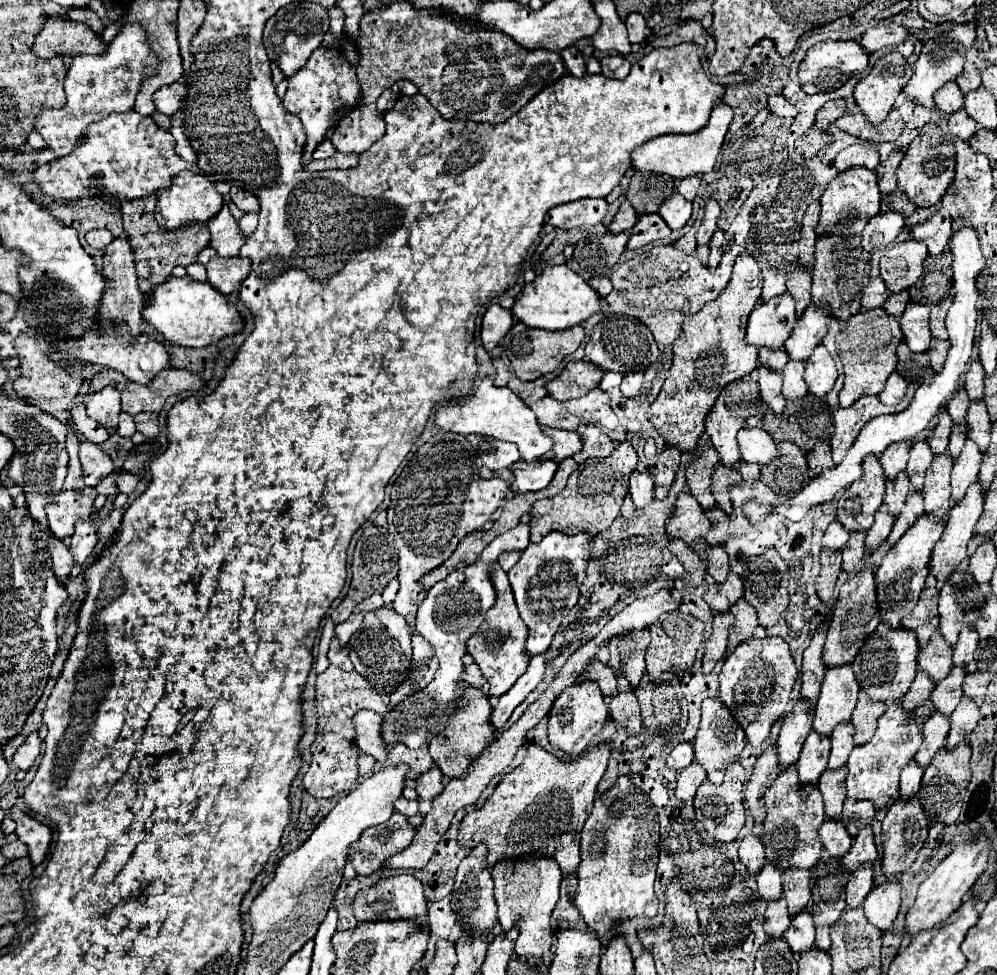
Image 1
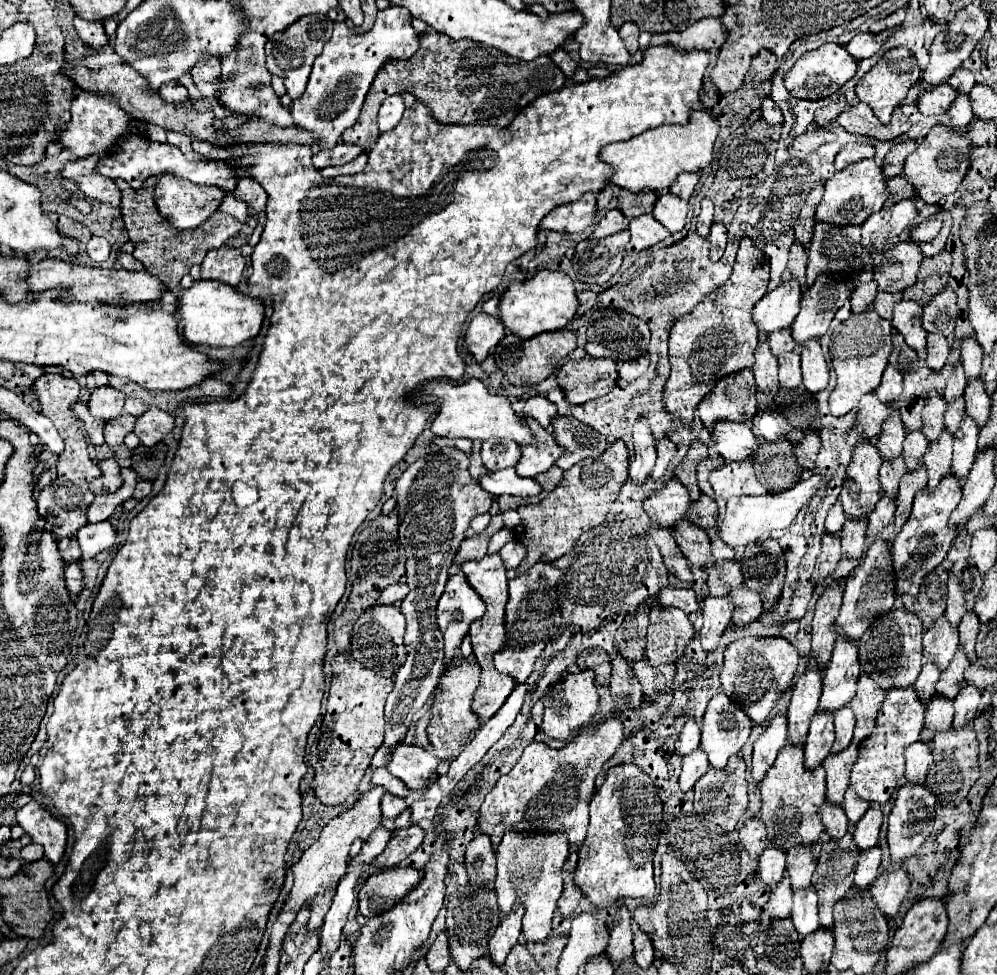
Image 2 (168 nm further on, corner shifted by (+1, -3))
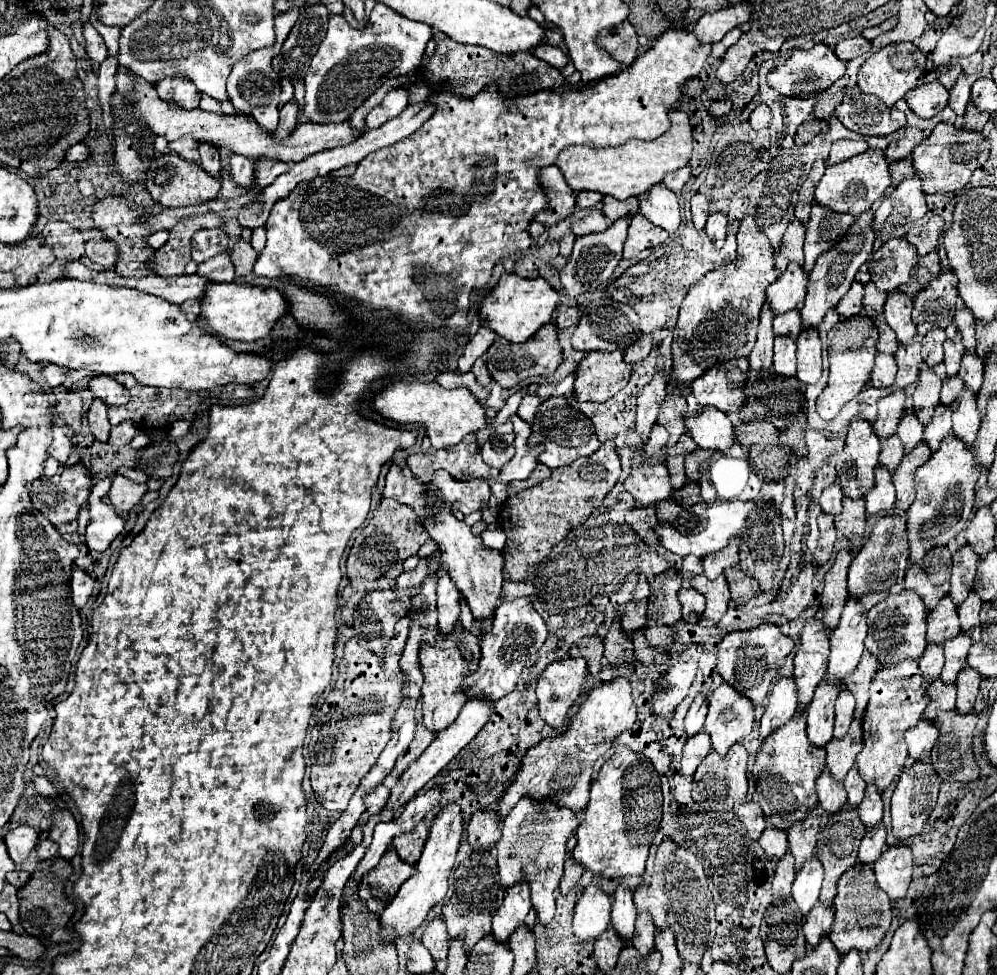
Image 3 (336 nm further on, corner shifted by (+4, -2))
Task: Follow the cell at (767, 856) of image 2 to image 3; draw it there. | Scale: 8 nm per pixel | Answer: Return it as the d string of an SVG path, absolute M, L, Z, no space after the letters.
M767 827L763 831L763 835L759 837L759 845L765 851L765 857L769 861L779 863L787 853L787 833L783 833L775 827Z

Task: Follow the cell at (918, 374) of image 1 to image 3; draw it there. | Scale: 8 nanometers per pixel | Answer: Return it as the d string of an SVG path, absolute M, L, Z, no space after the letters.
M875 319L875 325L879 329L879 343L877 343L877 349L881 353L887 353L887 355L895 355L897 347L899 347L899 341L895 337L895 331L885 323L885 319Z

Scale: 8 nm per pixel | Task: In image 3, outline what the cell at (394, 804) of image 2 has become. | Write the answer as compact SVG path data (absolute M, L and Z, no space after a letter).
M379 785L379 787L375 787L375 791L371 791L371 793L365 797L365 807L367 807L367 811L369 811L371 815L377 815L377 813L383 811L387 799L389 799L389 789L387 789L385 785Z

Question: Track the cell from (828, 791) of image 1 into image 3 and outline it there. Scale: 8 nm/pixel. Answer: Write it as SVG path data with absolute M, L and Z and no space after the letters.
M853 721L847 735L843 739L831 739L825 745L827 751L827 771L835 781L843 781L849 769L855 763L855 757L863 749L863 739L861 739L861 723Z

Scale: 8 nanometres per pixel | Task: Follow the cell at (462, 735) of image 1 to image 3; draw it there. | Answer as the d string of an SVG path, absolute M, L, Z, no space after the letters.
M461 625L455 627L455 631L451 635L437 635L437 645L429 647L427 643L421 645L421 671L423 671L423 687L421 687L421 695L423 695L423 725L431 731L431 733L439 733L443 729L447 729L459 715L461 707L465 705L465 693L461 691L461 683L465 679L465 675L469 675L471 671L477 669L477 663L481 659L479 653L479 639L475 633L465 631Z

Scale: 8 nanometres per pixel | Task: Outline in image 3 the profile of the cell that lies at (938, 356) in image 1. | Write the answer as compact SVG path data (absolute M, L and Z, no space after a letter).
M933 327L923 337L923 349L921 355L929 367L935 367L943 361L943 343L945 343L945 331L941 327Z

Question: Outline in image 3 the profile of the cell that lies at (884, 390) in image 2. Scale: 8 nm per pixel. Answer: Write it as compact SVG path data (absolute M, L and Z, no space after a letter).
M877 353L875 367L871 373L871 385L873 387L891 387L895 383L895 375L897 375L895 357L885 355L885 353Z

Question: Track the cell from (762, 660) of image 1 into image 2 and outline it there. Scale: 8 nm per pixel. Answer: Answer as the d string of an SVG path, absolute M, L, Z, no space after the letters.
M744 636L728 644L724 650L724 668L720 682L732 702L740 704L754 724L764 724L780 694L790 686L798 666L798 650L784 638Z

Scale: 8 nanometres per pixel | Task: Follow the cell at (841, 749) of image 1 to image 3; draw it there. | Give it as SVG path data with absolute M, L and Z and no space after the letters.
M843 689L835 703L835 737L841 737L845 735L845 731L849 731L849 725L853 721L853 709L855 697Z

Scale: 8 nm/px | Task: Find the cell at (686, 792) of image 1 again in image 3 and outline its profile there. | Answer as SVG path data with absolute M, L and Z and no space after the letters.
M705 731L693 735L687 739L685 747L683 747L683 757L681 757L681 773L685 777L693 777L695 769L699 767L699 763L707 757L707 753L711 751L711 741L709 735Z

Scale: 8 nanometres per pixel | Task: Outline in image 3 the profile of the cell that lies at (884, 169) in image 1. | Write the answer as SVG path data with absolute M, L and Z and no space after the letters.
M907 127L905 135L899 139L899 141L891 141L887 151L885 151L885 157L889 161L899 161L899 159L905 159L911 155L911 151L921 143L921 135L917 129L911 129Z

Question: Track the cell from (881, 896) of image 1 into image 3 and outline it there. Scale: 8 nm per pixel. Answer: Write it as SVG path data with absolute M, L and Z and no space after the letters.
M907 845L887 847L881 857L873 863L877 885L889 895L891 901L905 897L907 887L911 883L911 869L913 859Z

